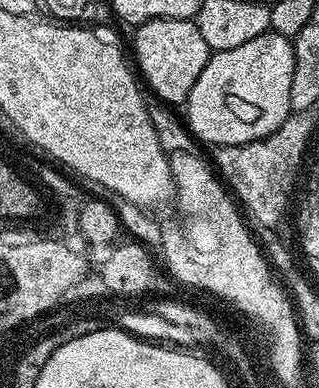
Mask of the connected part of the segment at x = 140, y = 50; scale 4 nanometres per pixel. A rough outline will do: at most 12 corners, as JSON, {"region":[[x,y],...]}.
{"region":[[196,20],[136,26],[144,84],[166,106],[189,100],[211,51]]}

